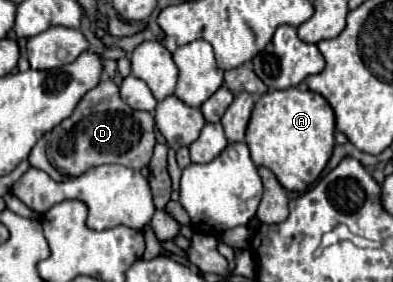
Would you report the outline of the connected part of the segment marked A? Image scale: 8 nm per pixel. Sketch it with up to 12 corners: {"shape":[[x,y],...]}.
{"shape":[[272,90],[246,128],[252,162],[306,192],[332,156],[334,112]]}

